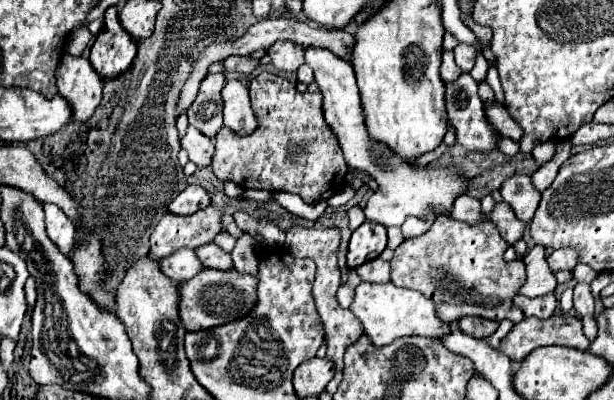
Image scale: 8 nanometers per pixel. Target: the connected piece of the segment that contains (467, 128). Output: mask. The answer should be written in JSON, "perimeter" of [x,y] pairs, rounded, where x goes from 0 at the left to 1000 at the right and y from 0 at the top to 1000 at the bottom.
{"perimeter":[[[754,183],[744,203],[728,213],[725,253],[731,308],[741,318],[744,353],[757,373],[780,383],[806,373],[809,338],[788,298],[790,275],[777,238],[777,203],[764,183]]]}

